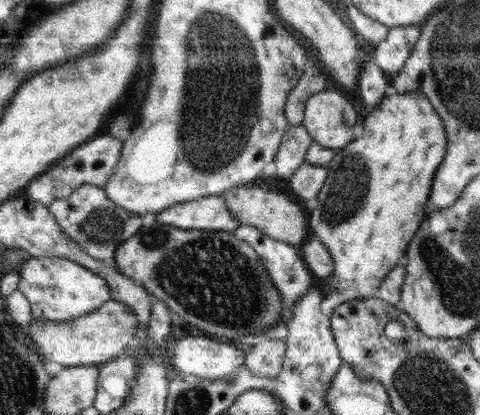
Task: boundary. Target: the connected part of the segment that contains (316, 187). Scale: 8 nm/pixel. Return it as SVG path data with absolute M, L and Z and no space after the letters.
M305 162L291 176L290 189L300 202L305 203L320 194L328 177L328 170L325 166L316 166Z

